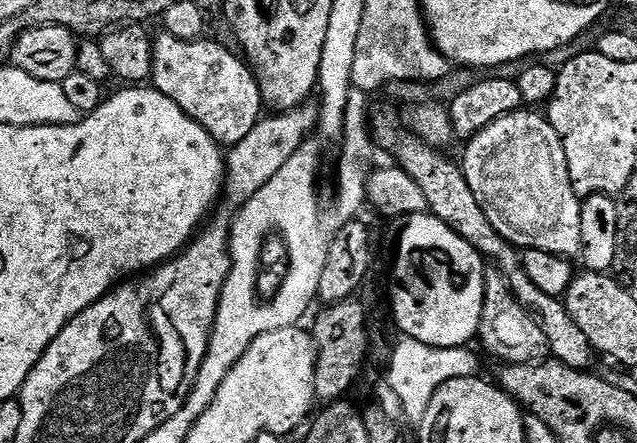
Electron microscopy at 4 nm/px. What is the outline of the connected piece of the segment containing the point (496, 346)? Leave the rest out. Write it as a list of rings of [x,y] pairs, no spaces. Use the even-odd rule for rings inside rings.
[[[496,268],[486,271],[484,280],[484,308],[478,325],[477,341],[482,341],[482,346],[497,361],[502,364],[516,366],[524,364],[533,366],[541,364],[551,357],[548,336],[540,332],[540,324],[528,316],[526,309],[516,300],[516,296],[510,290],[506,278]]]

